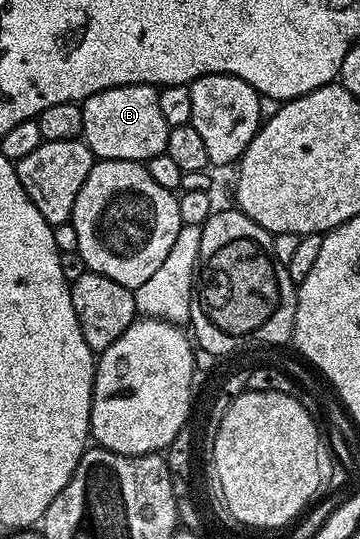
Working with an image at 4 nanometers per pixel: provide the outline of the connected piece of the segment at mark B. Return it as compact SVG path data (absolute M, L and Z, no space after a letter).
M125 84L92 94L81 101L84 126L81 139L98 160L137 160L145 162L161 156L168 146L170 127L160 111L159 89L152 84Z

